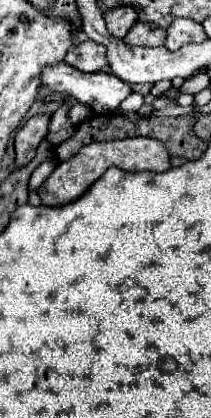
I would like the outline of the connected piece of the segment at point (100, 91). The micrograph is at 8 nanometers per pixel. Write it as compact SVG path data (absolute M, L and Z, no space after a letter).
M50 65L42 73L42 85L52 91L66 91L76 101L90 105L96 113L114 113L118 105L132 93L124 81L116 81L110 73L82 73L70 65Z

